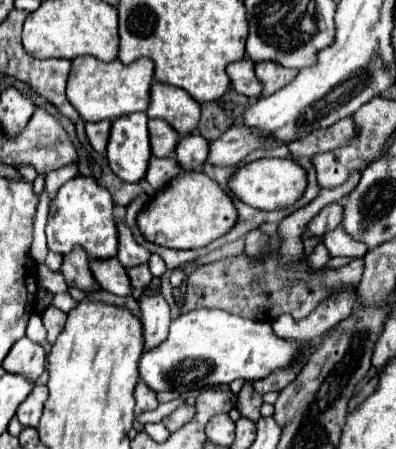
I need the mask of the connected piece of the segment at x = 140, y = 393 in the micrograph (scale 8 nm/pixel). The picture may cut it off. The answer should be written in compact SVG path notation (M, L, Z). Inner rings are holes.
M138 381L136 383L134 397L136 397L136 409L134 409L136 415L146 413L146 411L154 411L160 405L158 403L158 397L156 397L156 391L148 389L148 385L144 385L144 381Z

